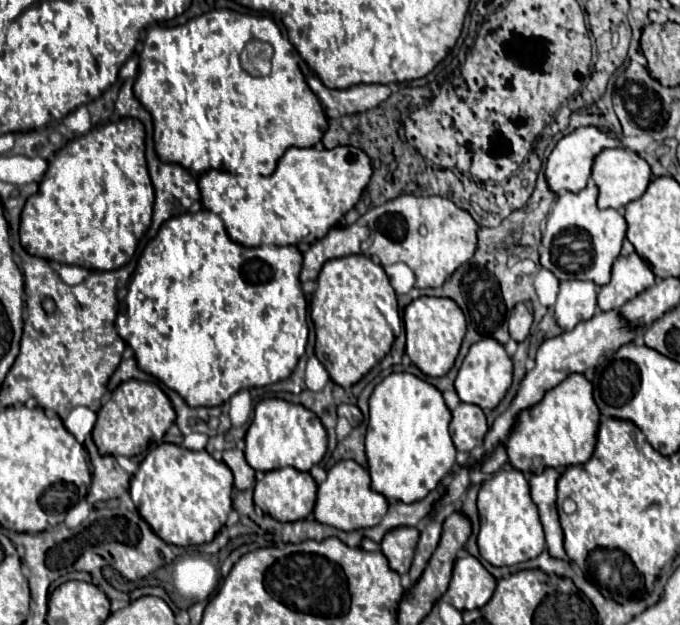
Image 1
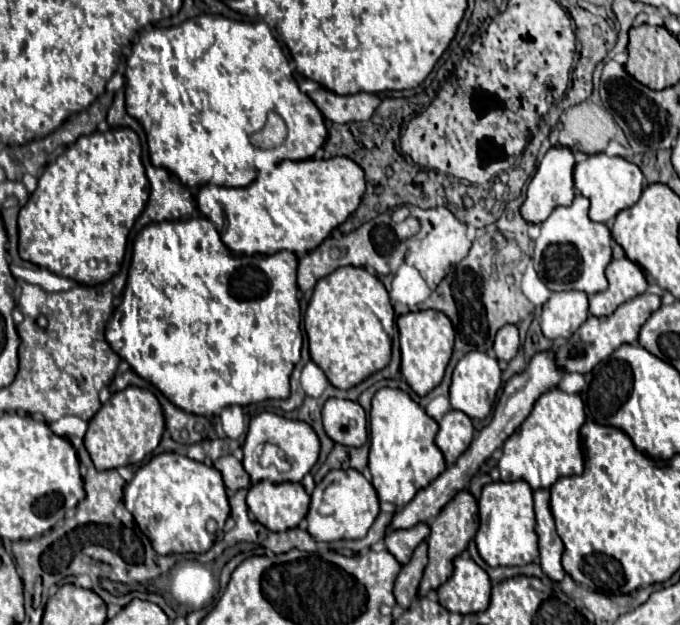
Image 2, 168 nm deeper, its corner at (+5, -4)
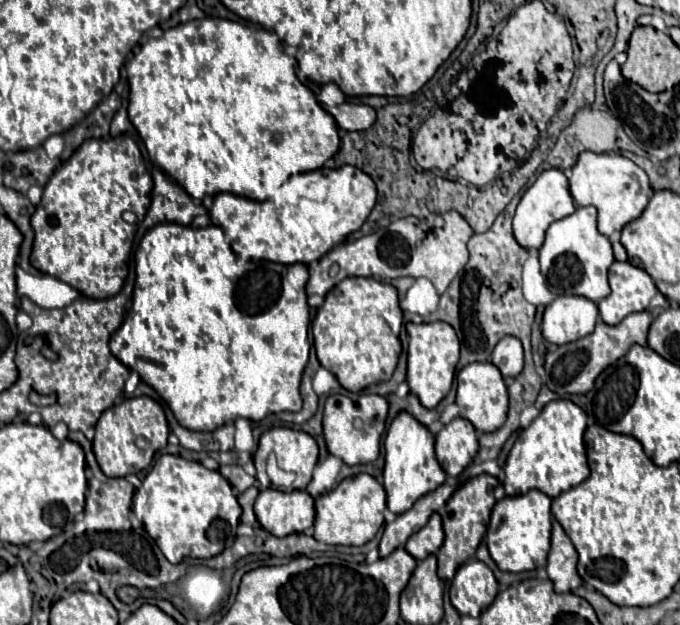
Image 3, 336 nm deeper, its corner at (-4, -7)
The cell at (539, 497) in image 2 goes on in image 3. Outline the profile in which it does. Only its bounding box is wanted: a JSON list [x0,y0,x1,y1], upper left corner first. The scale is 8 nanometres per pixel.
[545,521,583,593]

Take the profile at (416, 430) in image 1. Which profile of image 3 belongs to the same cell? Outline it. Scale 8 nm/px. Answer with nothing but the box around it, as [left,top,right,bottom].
[383,411,447,513]

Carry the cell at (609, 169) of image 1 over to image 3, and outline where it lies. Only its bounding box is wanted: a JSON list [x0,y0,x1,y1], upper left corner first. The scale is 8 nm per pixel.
[569,151,651,237]

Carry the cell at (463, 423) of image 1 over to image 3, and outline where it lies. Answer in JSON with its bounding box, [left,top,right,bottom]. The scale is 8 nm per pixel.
[435,417,477,477]

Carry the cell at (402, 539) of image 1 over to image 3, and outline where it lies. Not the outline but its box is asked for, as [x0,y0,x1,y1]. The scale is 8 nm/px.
[405,513,443,559]

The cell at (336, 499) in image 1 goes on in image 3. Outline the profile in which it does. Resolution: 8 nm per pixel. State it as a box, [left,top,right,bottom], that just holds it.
[315,473,385,545]

